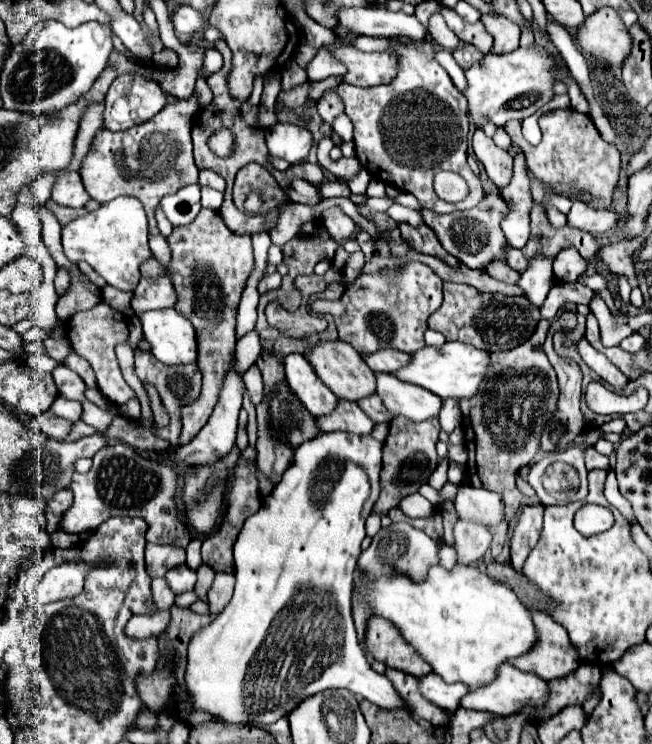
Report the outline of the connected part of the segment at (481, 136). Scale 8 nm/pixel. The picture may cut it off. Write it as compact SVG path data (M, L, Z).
M482 130L474 132L472 148L476 152L476 158L484 164L488 178L494 182L494 186L504 188L512 180L512 156L498 148L492 138L488 138Z

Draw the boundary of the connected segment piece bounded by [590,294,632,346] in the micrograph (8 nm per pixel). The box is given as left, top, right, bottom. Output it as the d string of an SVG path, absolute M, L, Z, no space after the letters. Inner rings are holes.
M598 294L590 302L590 310L594 312L594 316L596 316L598 324L600 324L602 344L606 344L606 346L618 346L620 340L624 340L626 336L632 334L632 328L628 324L616 324L614 322L614 316L612 316L610 308L604 304L604 300Z

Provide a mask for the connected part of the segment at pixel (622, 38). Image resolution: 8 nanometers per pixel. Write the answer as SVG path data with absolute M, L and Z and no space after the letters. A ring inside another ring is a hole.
M600 8L578 30L578 44L594 58L622 66L630 54L630 32L614 8Z

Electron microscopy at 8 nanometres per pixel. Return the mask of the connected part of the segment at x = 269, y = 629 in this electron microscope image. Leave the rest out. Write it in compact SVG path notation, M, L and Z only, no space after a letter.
M328 432L320 434L314 440L304 442L302 446L296 448L294 452L294 464L284 472L282 482L272 490L268 498L264 498L262 508L246 520L236 544L234 544L234 562L236 562L236 588L230 604L218 614L218 618L202 628L190 642L188 646L188 666L186 666L186 686L190 690L192 702L196 708L210 712L212 716L218 716L226 724L236 724L244 726L248 722L262 722L262 724L272 724L278 718L290 714L304 698L328 690L328 688L348 688L354 694L362 694L366 700L372 704L384 708L384 710L406 710L402 704L402 698L398 692L394 692L390 680L384 674L378 674L370 668L364 650L358 646L356 640L356 630L352 622L352 612L350 612L350 598L352 598L352 574L360 556L360 544L366 536L364 532L364 522L368 514L372 512L372 506L378 498L378 486L380 486L380 468L382 468L383 444L376 442L372 436L358 436L350 432Z

